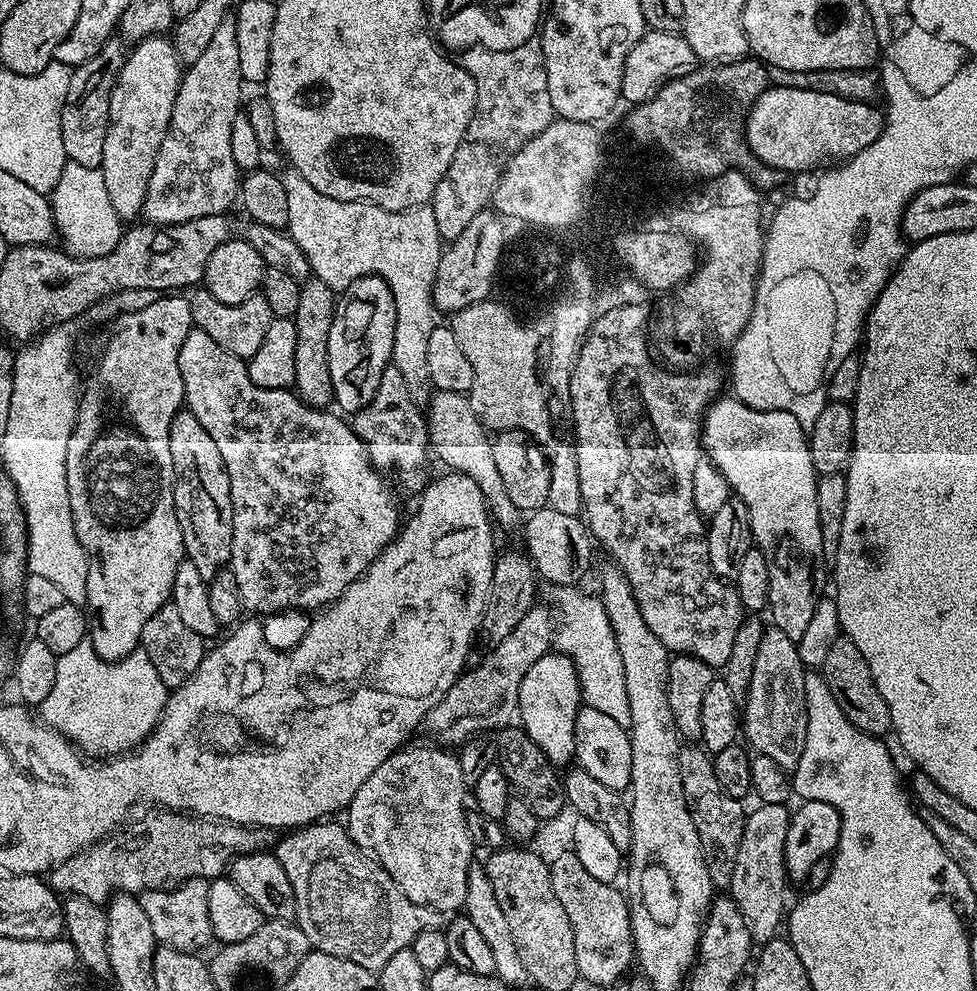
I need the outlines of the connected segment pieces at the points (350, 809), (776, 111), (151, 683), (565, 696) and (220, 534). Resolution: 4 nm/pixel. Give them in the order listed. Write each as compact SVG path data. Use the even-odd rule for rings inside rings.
M405 746L394 753L366 782L362 790L354 794L346 809L346 827L352 843L375 856L376 861L394 878L394 882L410 898L441 914L456 914L463 909L468 889L468 867L474 862L474 845L466 830L466 807L464 808L464 783L460 757L448 752L444 746L412 748Z
M770 86L749 110L744 137L757 158L783 172L827 170L866 150L882 134L885 113L881 109L879 112L876 106L818 90Z
M86 638L69 650L67 654L56 657L58 675L54 677L54 687L46 702L38 706L38 716L55 732L61 732L67 740L71 740L81 753L92 758L115 758L125 755L144 743L146 737L152 735L160 715L168 701L170 690L158 678L158 670L154 670L154 662L143 650L137 650L122 660L103 660L94 650L91 639Z
M549 652L534 662L522 678L518 692L517 717L524 732L534 739L549 761L563 766L575 757L577 714L582 707L576 665L561 652Z
M181 410L170 422L170 458L174 458L174 510L182 530L184 554L194 562L198 574L211 582L232 558L230 478L214 438L206 434L192 412Z

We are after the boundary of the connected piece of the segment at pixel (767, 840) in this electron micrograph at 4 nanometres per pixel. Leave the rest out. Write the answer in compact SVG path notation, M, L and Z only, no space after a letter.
M760 804L756 809L747 813L744 829L742 830L742 842L738 846L738 862L734 862L734 878L730 889L730 899L738 906L742 918L752 929L752 938L757 945L762 946L766 942L777 939L779 930L786 920L786 904L784 899L788 896L790 881L784 851L786 850L786 830L790 812L783 804Z

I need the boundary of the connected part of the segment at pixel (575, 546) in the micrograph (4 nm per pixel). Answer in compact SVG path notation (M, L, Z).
M539 508L523 521L526 555L532 561L535 575L541 581L549 580L552 586L576 586L592 564L594 541L587 523L580 516L562 514L553 508Z

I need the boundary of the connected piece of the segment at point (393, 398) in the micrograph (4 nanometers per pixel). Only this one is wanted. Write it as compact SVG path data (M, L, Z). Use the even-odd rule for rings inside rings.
M391 366L385 370L374 398L362 411L351 417L350 423L366 446L372 465L389 473L396 472L401 489L404 487L413 494L424 491L430 480L430 476L424 473L428 468L428 460L430 461L428 421L421 405L410 398L410 390L406 378L402 378L402 370Z

